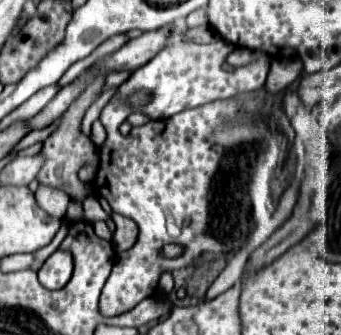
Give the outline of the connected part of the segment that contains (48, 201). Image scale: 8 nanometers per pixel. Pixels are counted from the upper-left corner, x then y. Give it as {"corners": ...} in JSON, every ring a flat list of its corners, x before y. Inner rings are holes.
{"corners":[[44,184,36,190,36,202,54,218,64,218,66,206,70,204,70,196,66,192,58,192,56,188,46,188]]}

